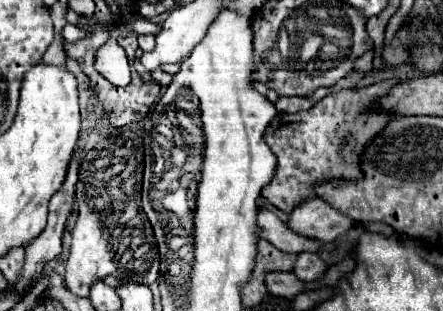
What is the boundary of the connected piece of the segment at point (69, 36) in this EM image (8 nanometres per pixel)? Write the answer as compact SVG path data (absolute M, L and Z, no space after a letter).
M67 23L62 30L62 36L68 42L78 41L84 38L87 34L88 33L83 29L80 29L70 23Z

